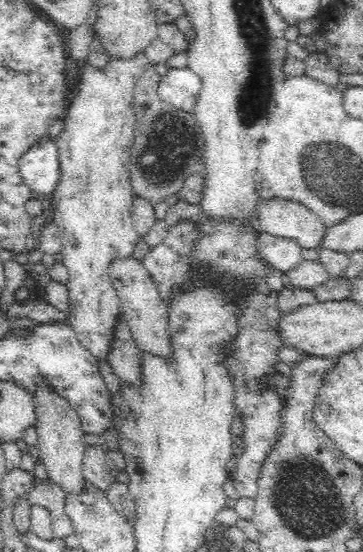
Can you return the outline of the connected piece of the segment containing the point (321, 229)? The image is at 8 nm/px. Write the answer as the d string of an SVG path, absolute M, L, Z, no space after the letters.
M264 199L259 206L259 228L281 238L297 240L301 248L320 248L328 227L312 208L303 203L283 199Z

